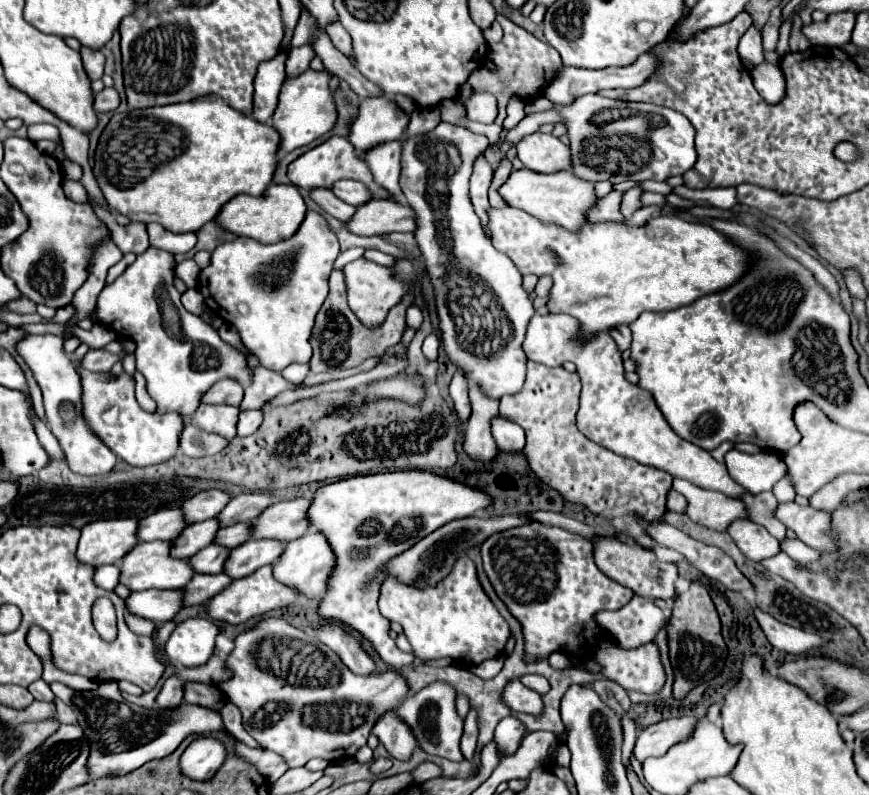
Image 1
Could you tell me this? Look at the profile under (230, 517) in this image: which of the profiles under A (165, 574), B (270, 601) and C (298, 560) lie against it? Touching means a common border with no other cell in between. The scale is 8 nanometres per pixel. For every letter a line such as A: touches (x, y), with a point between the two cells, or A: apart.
A: apart
B: apart
C: apart

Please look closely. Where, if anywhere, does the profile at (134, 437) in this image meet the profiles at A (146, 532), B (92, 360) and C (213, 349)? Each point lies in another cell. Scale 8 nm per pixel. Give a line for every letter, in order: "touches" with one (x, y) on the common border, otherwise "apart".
A: apart
B: touches (89, 369)
C: touches (169, 412)

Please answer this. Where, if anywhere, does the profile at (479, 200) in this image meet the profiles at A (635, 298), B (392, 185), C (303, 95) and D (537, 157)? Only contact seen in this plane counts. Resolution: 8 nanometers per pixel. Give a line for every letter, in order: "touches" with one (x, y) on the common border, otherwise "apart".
A: touches (487, 216)
B: apart
C: apart
D: apart

